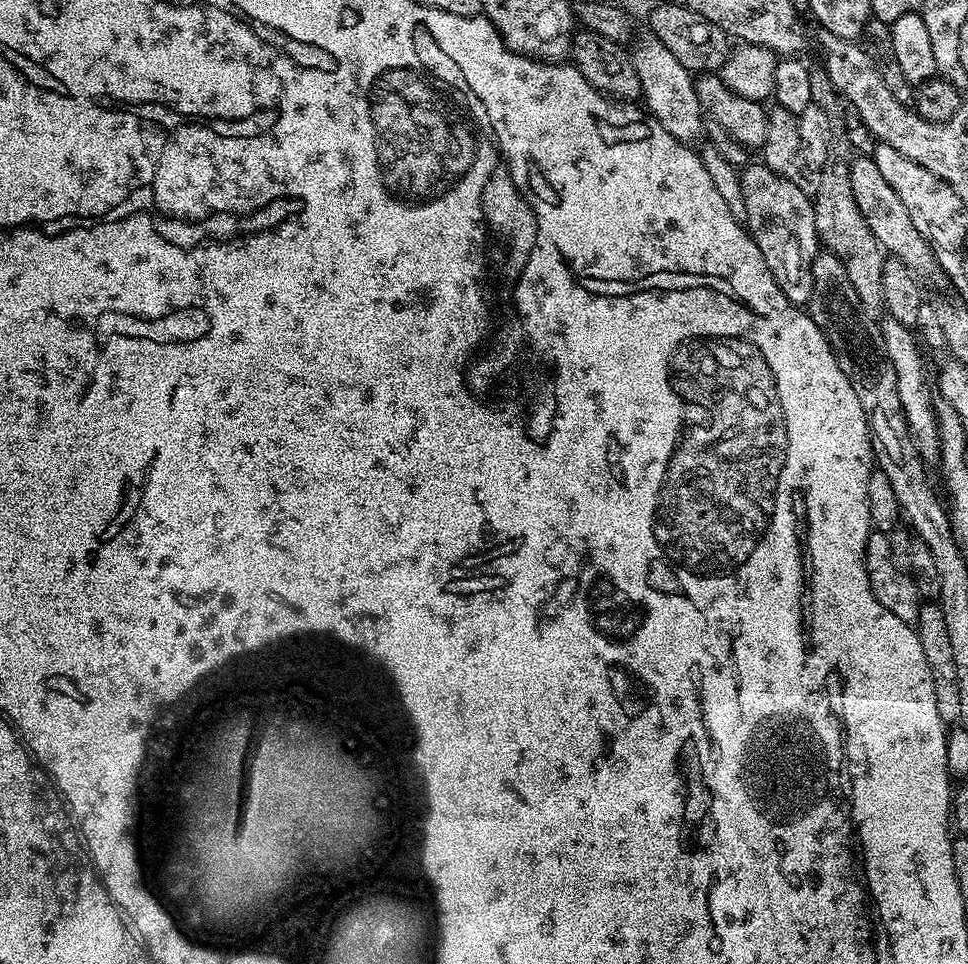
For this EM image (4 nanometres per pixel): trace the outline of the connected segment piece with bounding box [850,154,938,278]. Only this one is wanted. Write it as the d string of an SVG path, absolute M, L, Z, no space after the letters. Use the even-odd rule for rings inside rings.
M857 155L850 166L850 183L854 192L854 202L861 210L862 218L869 226L870 234L880 244L881 249L889 257L896 257L905 264L916 278L937 275L936 254L929 246L927 238L918 234L918 226L910 222L910 214L906 206L902 206L902 198L894 194L890 182L882 178L882 170L878 170L875 159L871 155Z

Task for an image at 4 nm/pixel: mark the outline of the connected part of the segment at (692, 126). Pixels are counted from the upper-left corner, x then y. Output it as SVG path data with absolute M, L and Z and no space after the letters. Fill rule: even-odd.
M655 38L640 40L636 44L636 49L631 49L630 55L634 62L634 70L638 70L638 82L640 83L640 95L645 109L674 138L678 138L686 145L691 145L692 140L701 139L702 136L702 109L698 102L698 94L694 83L693 73L688 71L670 50L666 50L664 43Z

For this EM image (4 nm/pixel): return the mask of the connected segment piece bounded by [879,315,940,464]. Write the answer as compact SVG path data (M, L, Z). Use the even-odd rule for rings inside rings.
M885 315L879 321L880 333L884 335L884 349L894 362L894 378L898 378L898 398L902 404L903 416L906 418L908 436L911 437L920 457L926 464L934 464L940 458L940 425L936 404L932 402L932 394L928 386L928 374L924 370L920 358L920 348L911 336L909 327L898 319Z

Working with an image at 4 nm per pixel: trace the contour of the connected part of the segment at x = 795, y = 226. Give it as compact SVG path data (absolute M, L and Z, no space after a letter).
M763 162L749 163L740 172L740 185L742 199L746 202L746 218L743 223L758 250L762 250L762 258L770 274L774 274L774 282L778 282L782 294L786 294L786 298L790 298L792 304L807 305L812 297L812 263L818 251L813 197L807 191L804 193L799 183L774 174L774 170L767 168Z

